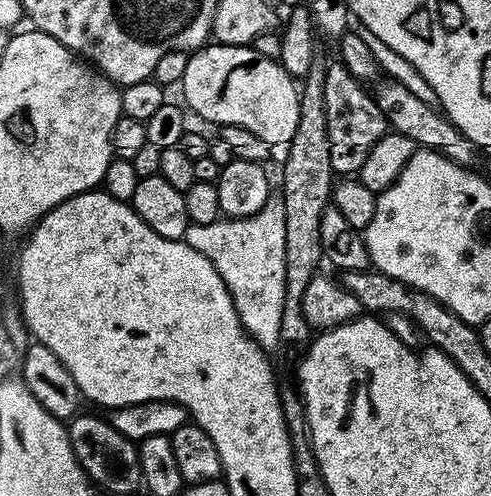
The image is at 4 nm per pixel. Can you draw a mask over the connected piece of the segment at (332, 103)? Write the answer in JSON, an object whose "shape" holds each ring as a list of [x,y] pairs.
{"shape":[[[336,61],[329,66],[325,81],[326,125],[330,139],[330,165],[340,177],[355,176],[362,163],[383,135],[389,134],[387,117],[378,109],[371,90],[361,80],[355,79],[343,63]]]}

